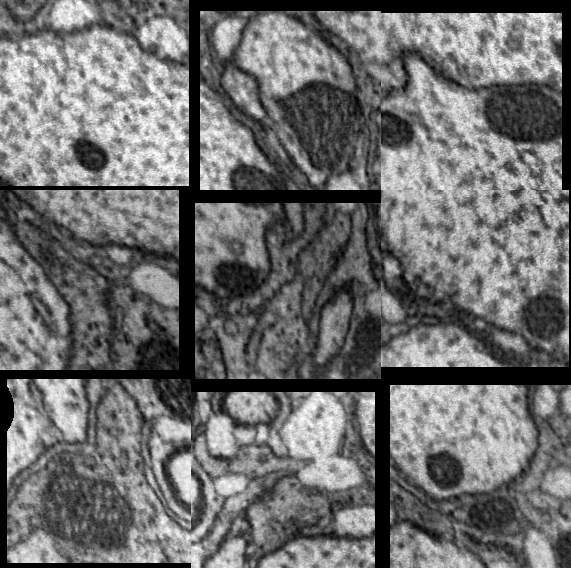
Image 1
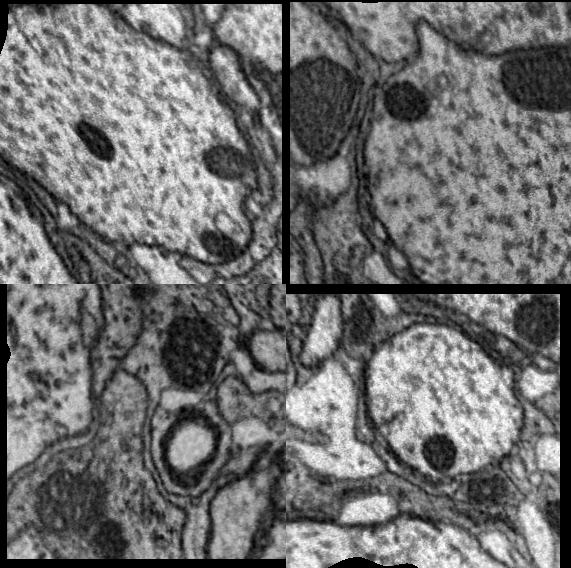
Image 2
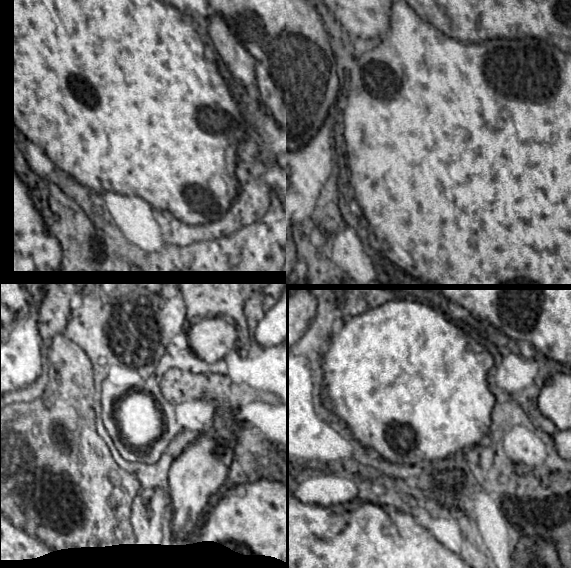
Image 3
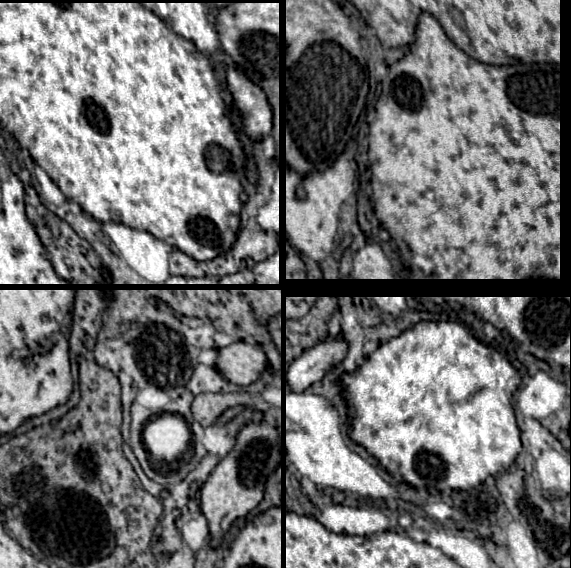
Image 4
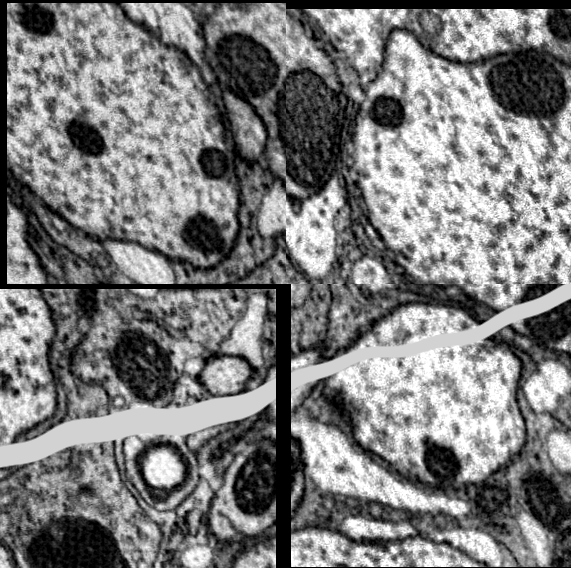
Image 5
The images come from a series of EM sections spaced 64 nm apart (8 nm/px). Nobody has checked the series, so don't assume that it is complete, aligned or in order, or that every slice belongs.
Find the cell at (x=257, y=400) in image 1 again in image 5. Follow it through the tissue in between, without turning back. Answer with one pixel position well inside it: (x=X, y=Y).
(x=225, y=376)

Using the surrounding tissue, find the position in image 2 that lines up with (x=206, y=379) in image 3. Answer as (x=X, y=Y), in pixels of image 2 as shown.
(x=264, y=389)

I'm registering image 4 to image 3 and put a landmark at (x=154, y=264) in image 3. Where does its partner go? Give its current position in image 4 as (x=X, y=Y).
(x=170, y=303)

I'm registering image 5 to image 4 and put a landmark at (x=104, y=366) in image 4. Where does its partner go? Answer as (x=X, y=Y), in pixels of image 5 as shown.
(x=92, y=383)

